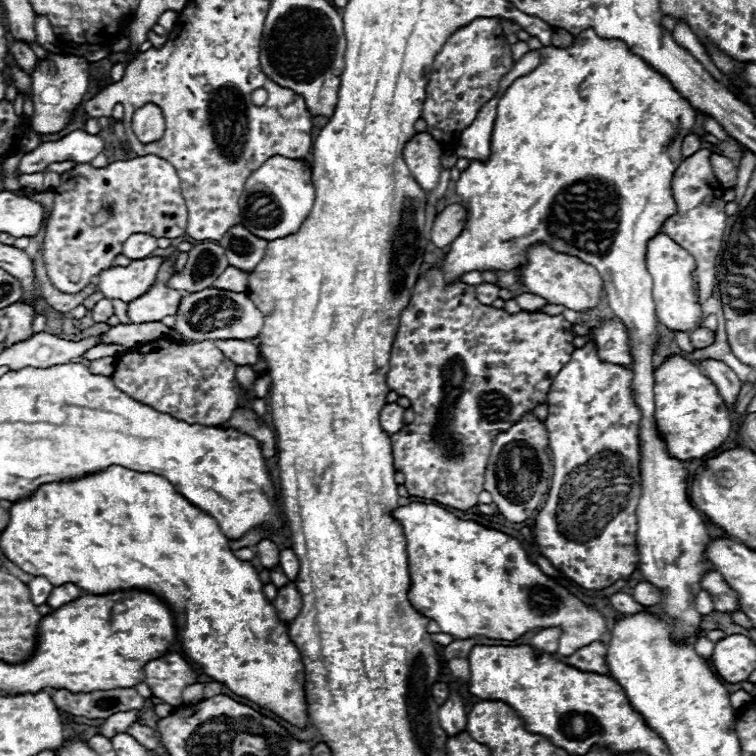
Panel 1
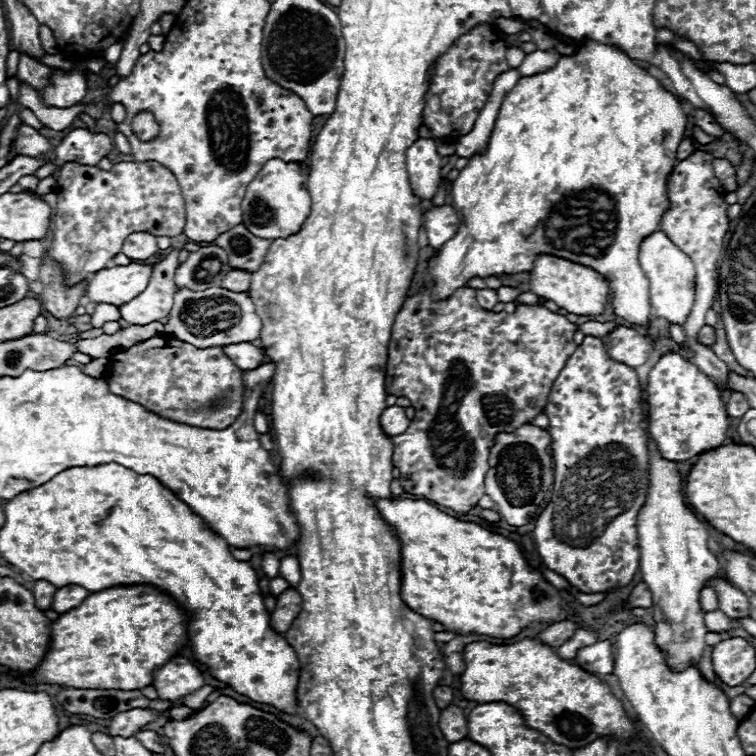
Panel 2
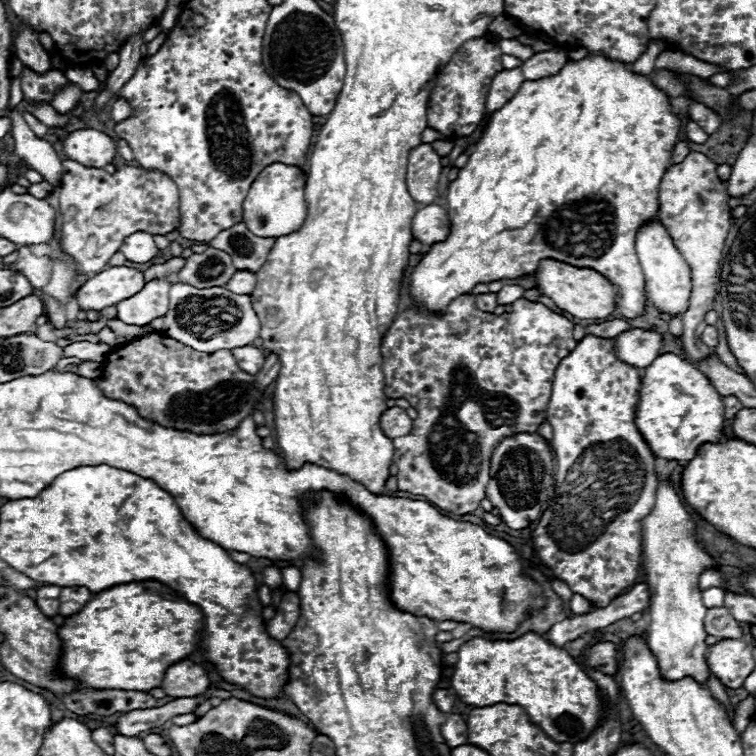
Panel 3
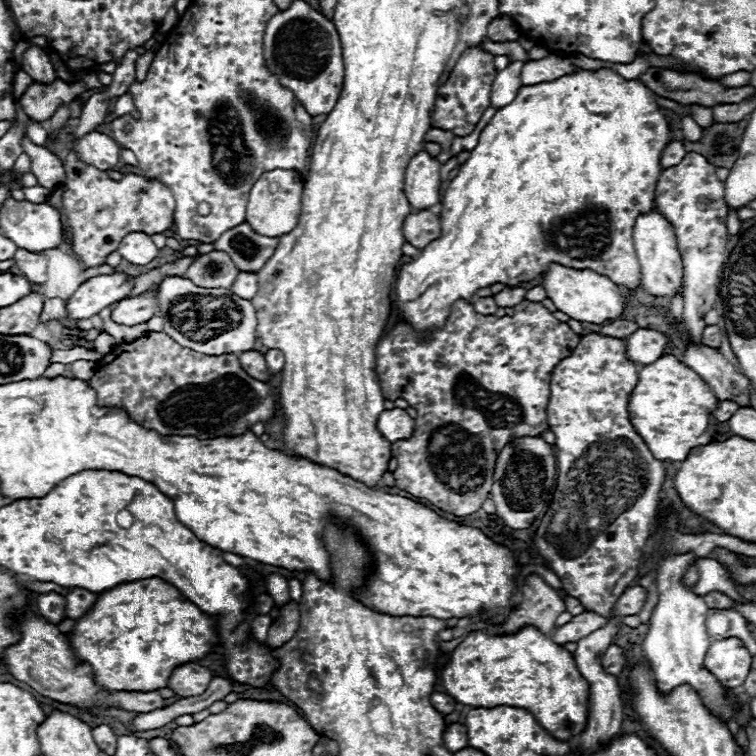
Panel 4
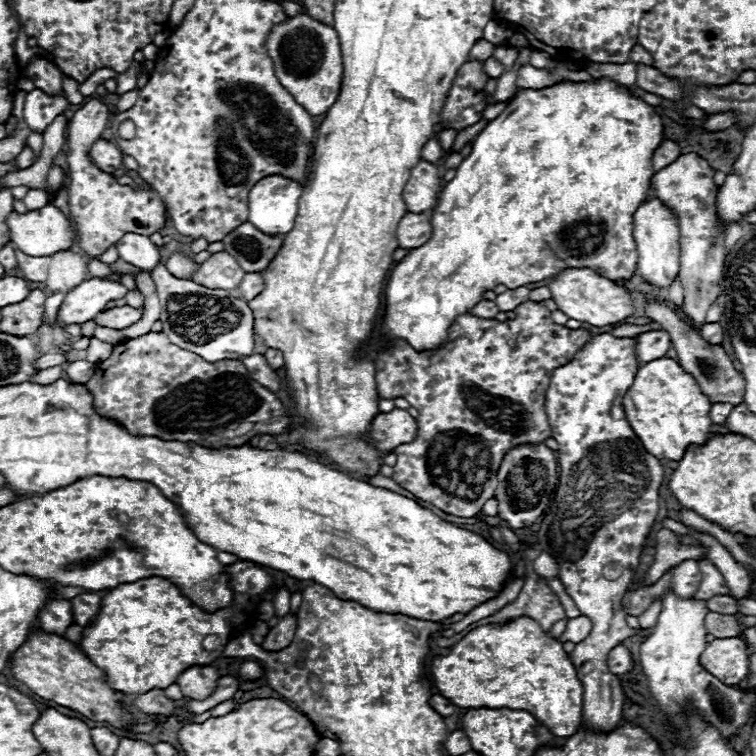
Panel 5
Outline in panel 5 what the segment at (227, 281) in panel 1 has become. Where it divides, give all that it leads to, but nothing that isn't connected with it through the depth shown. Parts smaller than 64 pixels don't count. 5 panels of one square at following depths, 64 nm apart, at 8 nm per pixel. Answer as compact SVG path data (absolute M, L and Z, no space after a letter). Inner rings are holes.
M248 272L240 286L238 286L238 294L244 298L244 300L252 300L256 298L260 292L264 290L264 282L262 282L262 276L258 272Z

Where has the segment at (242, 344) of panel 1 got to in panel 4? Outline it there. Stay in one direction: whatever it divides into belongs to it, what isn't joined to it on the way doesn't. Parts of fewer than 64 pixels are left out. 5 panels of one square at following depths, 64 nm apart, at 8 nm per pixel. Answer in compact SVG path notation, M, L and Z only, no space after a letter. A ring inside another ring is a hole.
M246 350L242 354L238 354L240 366L258 380L266 380L268 378L268 370L266 370L266 362L264 362L264 354L258 350Z

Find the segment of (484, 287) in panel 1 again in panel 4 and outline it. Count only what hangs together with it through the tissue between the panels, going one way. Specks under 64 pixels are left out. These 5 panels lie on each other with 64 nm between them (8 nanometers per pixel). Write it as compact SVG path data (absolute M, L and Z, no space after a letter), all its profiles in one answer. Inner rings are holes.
M486 296L486 298L474 298L474 310L478 312L478 314L484 314L484 316L488 316L488 314L494 314L496 312L496 302L494 302L494 296Z

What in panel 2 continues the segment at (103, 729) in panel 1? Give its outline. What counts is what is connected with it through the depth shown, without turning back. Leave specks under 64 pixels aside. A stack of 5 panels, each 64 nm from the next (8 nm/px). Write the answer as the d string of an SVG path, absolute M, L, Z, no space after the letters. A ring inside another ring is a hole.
M134 708L128 712L120 712L112 718L110 726L108 726L108 734L110 736L132 736L138 728L142 728L148 722L156 720L156 712L148 710L148 708Z

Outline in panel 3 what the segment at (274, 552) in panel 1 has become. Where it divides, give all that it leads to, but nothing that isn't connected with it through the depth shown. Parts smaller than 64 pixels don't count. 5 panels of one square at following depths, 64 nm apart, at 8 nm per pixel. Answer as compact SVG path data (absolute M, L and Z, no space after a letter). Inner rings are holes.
M270 564L264 568L264 582L270 588L278 588L282 584L282 574L280 574L280 568L276 564Z

